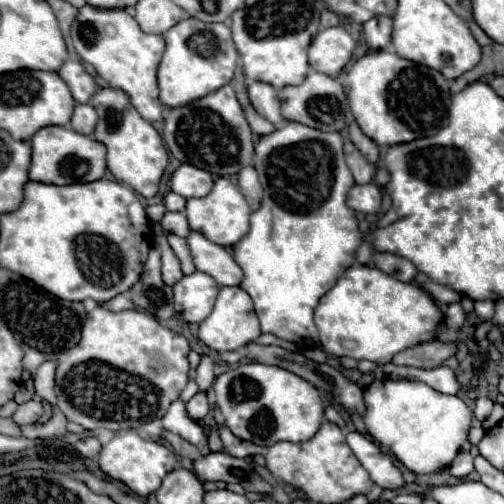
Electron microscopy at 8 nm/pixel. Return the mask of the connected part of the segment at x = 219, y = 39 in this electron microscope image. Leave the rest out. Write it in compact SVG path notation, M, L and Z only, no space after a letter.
M188 17L166 31L164 39L166 51L158 67L158 87L160 101L170 109L188 105L188 101L196 101L232 81L238 51L232 45L232 31L226 23L204 23Z

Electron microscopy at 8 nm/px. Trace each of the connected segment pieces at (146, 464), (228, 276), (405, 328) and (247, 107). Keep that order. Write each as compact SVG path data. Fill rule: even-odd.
M134 431L116 433L106 445L102 445L100 451L100 469L112 479L122 481L128 489L132 489L140 497L154 493L160 487L166 473L170 473L174 467L176 467L176 455L166 445L156 443L152 439L142 439Z
M190 231L186 243L198 271L214 277L218 285L240 285L242 269L236 265L234 257L224 247L208 241L198 231Z
M352 265L336 285L320 299L314 311L314 323L320 331L324 351L336 357L368 359L390 363L392 357L416 343L436 339L436 325L442 311L434 299L416 283L400 283L376 267Z
M236 83L236 95L238 95L238 101L240 101L240 105L242 105L242 111L244 111L246 119L248 119L248 125L252 127L252 133L258 135L258 137L270 135L276 127L274 127L272 123L268 123L262 115L258 115L258 113L254 111L254 107L252 107L250 101L248 101L248 95L246 95L246 89L244 89L242 83Z

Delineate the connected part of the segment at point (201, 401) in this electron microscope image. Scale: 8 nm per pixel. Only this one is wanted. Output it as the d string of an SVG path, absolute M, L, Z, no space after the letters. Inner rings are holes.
M198 391L198 393L186 403L186 411L188 411L188 415L190 415L192 419L196 419L196 421L204 419L204 417L208 415L208 411L210 411L210 405L208 405L208 399L206 399L206 393Z

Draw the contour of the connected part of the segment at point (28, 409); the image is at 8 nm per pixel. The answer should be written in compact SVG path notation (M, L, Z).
M32 399L32 401L26 401L26 403L18 405L12 419L18 425L32 425L32 423L36 423L40 419L40 415L42 415L42 403L38 399Z

